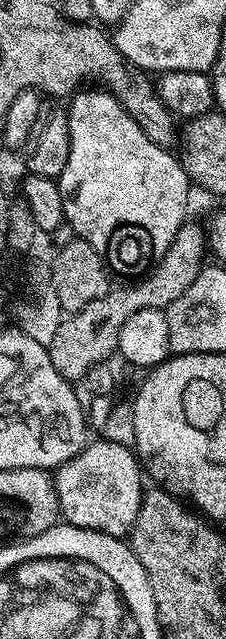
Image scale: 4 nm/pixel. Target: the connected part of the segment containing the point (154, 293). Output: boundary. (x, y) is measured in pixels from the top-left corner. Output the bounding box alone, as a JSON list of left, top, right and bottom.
[47,220,207,384]

